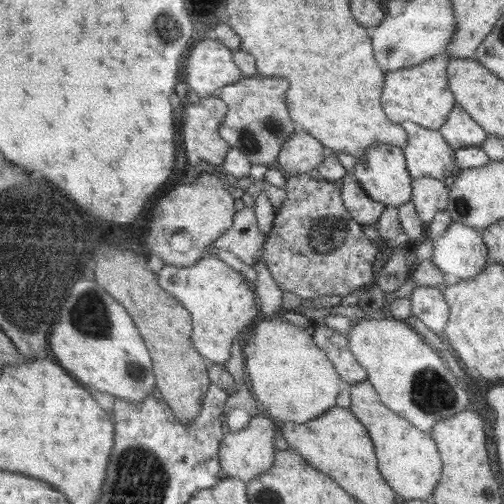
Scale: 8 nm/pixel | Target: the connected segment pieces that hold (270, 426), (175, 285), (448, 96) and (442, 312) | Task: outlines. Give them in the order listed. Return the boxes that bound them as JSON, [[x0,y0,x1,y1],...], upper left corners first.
[[219,409,276,483],[162,254,259,365],[380,55,456,130],[411,286,449,336]]

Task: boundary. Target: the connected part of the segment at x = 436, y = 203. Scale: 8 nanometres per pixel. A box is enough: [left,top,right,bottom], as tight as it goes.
[411,177,449,222]

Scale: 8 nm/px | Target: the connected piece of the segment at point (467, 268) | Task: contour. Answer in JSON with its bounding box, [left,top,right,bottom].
[430,222,490,280]

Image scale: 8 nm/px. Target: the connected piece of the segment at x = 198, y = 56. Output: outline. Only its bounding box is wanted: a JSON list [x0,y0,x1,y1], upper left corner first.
[187,23,244,98]

